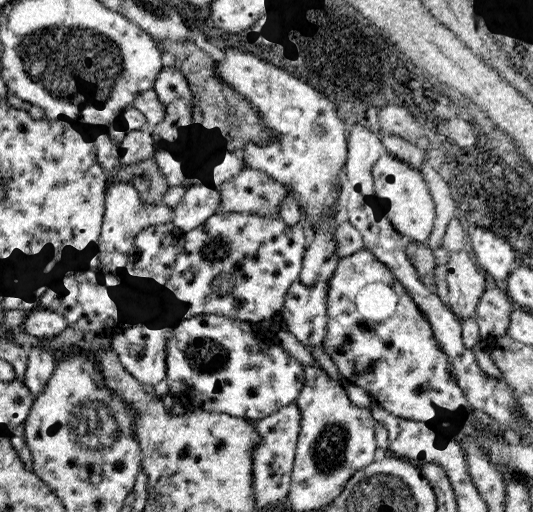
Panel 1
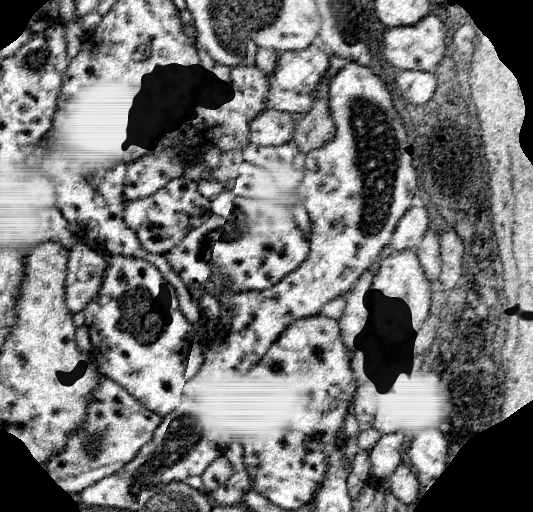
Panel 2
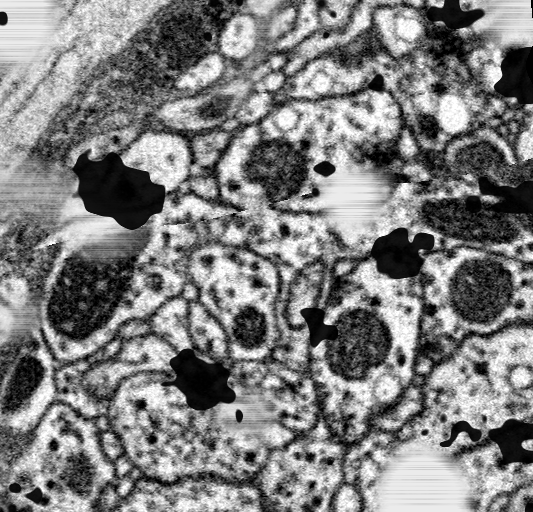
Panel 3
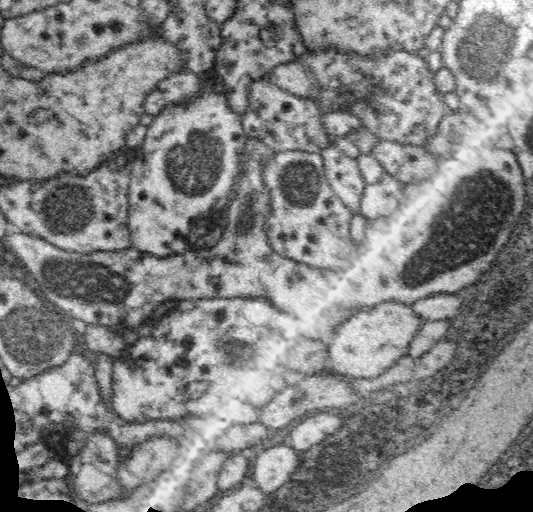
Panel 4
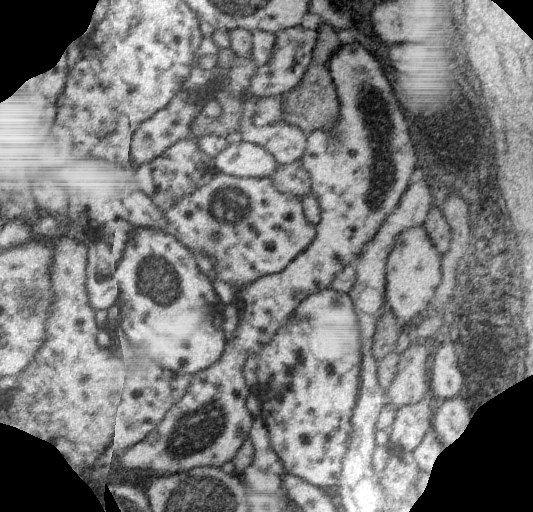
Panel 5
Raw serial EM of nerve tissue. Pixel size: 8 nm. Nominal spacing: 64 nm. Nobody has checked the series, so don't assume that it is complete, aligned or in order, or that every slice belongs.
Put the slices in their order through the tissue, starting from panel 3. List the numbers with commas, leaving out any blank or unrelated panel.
3, 4, 2, 5, 1

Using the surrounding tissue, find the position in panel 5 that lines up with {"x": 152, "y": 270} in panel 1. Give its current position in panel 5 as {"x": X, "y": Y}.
{"x": 166, "y": 180}

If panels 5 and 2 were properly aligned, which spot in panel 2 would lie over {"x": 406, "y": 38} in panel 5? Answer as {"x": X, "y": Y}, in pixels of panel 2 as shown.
{"x": 413, "y": 69}

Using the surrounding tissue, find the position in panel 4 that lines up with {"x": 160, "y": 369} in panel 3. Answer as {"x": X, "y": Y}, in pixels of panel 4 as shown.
{"x": 394, "y": 150}

